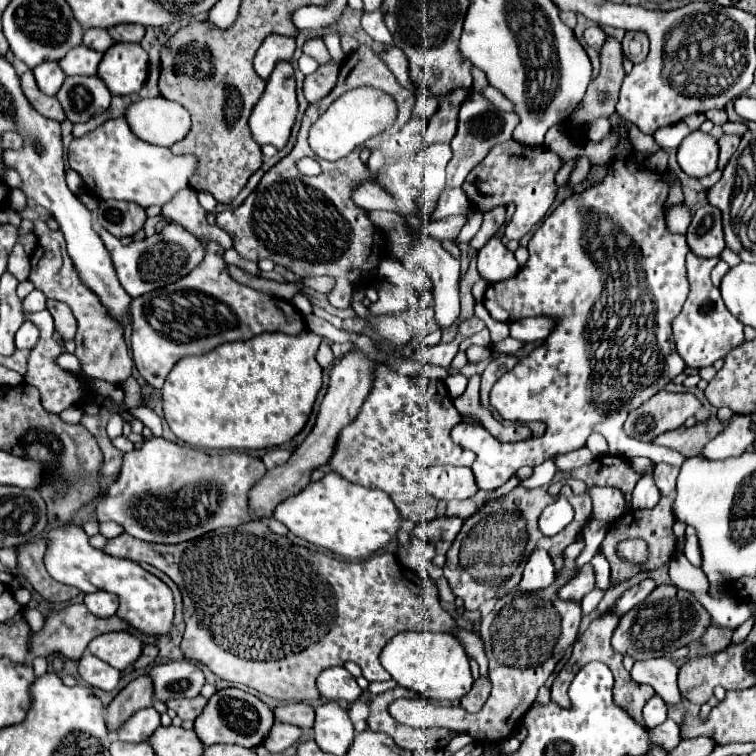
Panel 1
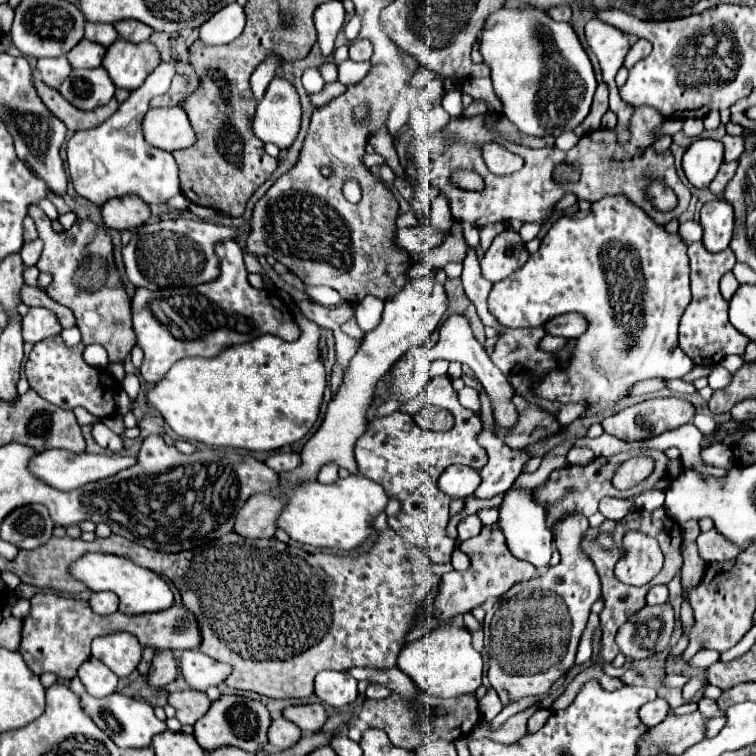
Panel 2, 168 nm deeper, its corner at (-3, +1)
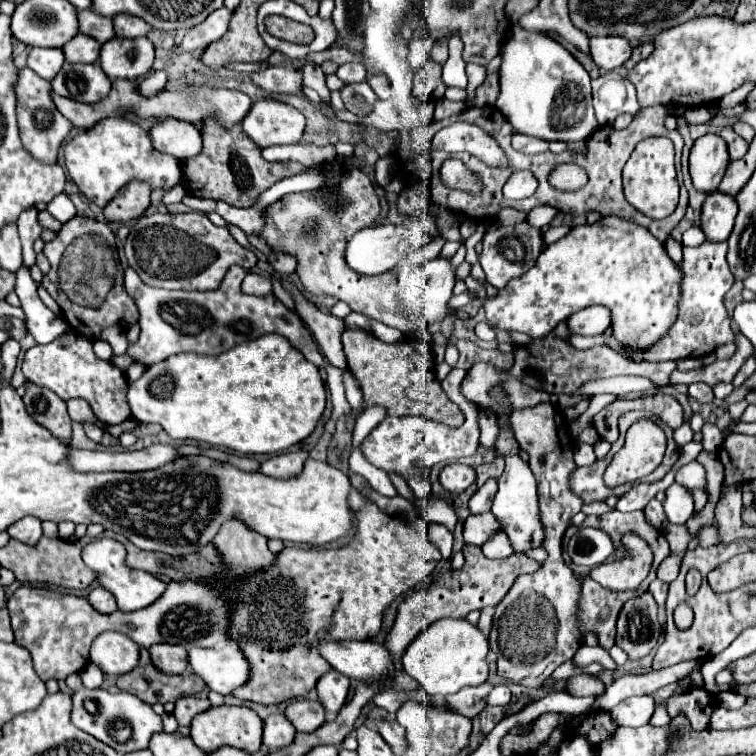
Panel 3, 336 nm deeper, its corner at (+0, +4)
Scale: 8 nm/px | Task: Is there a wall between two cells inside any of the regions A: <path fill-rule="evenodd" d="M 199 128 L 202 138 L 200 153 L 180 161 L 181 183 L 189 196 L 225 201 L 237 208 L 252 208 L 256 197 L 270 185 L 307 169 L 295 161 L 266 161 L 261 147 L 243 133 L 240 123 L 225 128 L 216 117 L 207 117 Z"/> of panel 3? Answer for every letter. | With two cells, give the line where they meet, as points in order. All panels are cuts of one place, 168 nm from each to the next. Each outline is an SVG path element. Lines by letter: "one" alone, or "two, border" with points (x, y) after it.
A: one

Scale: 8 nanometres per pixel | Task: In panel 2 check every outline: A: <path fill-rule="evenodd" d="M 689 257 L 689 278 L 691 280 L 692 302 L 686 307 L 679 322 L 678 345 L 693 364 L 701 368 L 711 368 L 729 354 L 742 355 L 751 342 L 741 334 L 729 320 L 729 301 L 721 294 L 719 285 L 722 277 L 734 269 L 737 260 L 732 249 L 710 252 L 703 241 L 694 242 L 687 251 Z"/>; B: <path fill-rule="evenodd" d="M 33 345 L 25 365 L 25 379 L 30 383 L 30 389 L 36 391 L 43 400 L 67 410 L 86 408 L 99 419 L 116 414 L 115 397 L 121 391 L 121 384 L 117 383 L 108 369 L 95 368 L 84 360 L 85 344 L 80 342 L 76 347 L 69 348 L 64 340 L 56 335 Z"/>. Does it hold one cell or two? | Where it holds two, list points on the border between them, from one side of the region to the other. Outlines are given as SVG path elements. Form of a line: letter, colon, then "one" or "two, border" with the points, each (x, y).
A: one
B: one

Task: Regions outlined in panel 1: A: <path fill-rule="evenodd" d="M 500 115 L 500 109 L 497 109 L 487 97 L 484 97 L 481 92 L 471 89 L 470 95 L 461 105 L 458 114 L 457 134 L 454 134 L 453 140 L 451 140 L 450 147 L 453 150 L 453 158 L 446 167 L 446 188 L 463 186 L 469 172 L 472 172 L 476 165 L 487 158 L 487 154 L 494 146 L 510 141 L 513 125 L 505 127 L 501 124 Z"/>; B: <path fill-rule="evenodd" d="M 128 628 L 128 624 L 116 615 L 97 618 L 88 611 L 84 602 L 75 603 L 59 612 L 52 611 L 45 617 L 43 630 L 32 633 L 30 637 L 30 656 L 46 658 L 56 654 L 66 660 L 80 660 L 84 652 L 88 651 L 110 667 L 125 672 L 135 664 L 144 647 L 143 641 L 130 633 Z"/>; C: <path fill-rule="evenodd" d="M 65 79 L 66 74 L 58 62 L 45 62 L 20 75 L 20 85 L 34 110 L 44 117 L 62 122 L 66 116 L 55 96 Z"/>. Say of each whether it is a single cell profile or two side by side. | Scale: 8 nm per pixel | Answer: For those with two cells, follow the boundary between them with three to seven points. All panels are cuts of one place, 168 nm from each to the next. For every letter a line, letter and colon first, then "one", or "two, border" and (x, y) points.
A: one
B: two, border (127, 630), (103, 632), (95, 636), (88, 643), (85, 648), (87, 650)
C: two, border (32, 70), (38, 87), (45, 94), (54, 97)

